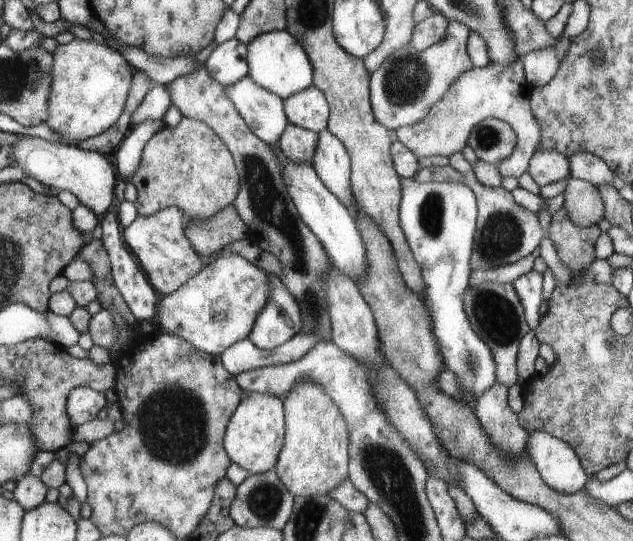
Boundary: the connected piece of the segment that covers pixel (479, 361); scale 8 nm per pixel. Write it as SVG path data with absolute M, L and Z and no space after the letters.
M414 178L403 179L403 200L399 206L400 226L407 235L407 242L411 245L412 254L415 254L416 262L423 267L424 282L427 290L419 296L427 306L428 314L432 317L432 326L435 327L436 338L439 339L440 352L444 357L446 368L444 371L454 372L460 378L460 384L470 396L474 396L466 404L473 405L495 385L497 378L497 363L491 346L471 326L467 317L464 303L465 293L469 289L468 279L471 272L471 254L474 252L475 230L478 228L479 207L475 191L466 184L460 182L424 182L418 183Z

